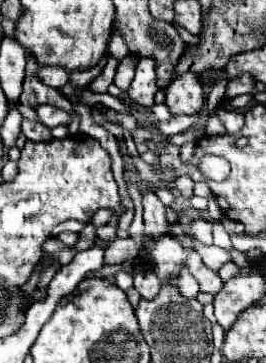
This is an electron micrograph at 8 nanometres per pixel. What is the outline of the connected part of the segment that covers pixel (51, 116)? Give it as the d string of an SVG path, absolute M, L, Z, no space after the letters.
M39 104L35 106L35 112L37 112L37 118L41 124L45 124L47 128L53 128L53 126L59 126L59 124L69 124L69 114L51 106L51 104Z

